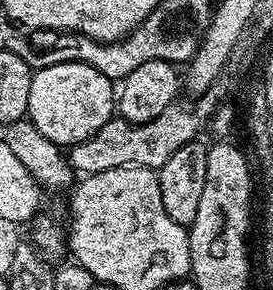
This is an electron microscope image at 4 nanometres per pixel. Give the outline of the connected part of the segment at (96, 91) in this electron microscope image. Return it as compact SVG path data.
M69 61L68 63L56 63L52 67L44 67L34 73L32 79L32 91L28 91L28 111L26 117L34 124L36 131L44 135L44 139L52 139L52 143L59 147L69 147L96 135L104 123L108 123L110 118L116 113L116 85L96 67L85 65L79 61Z

